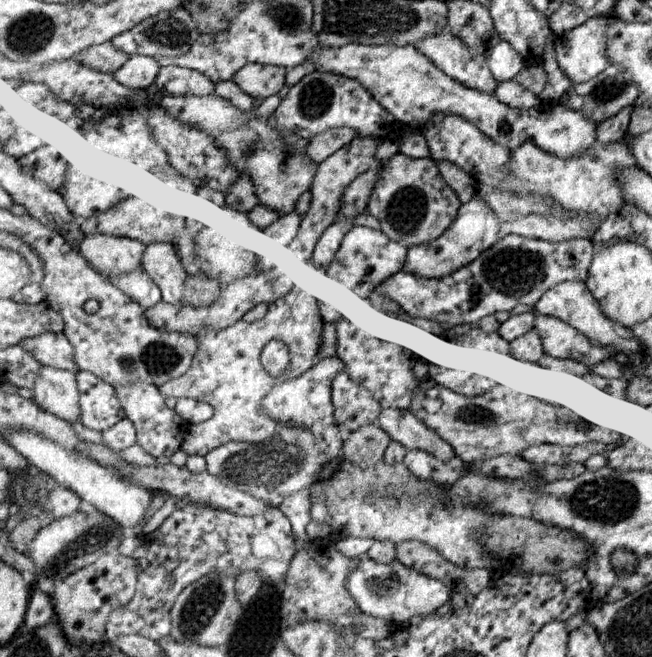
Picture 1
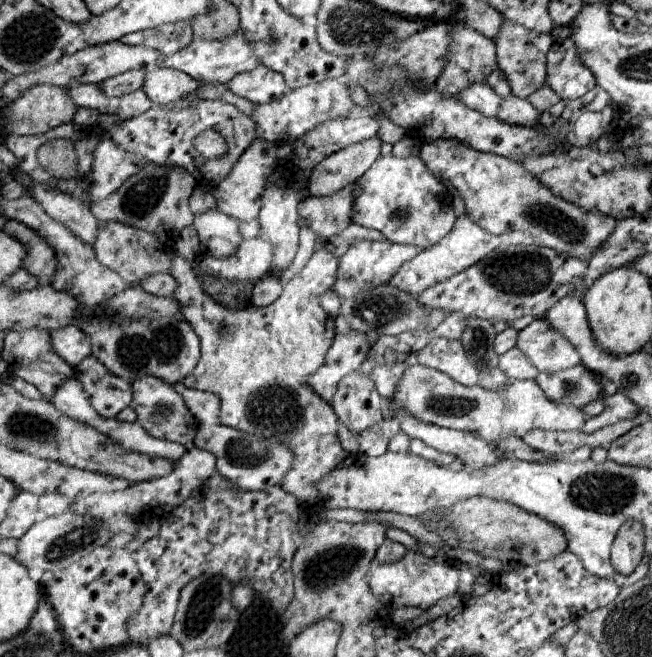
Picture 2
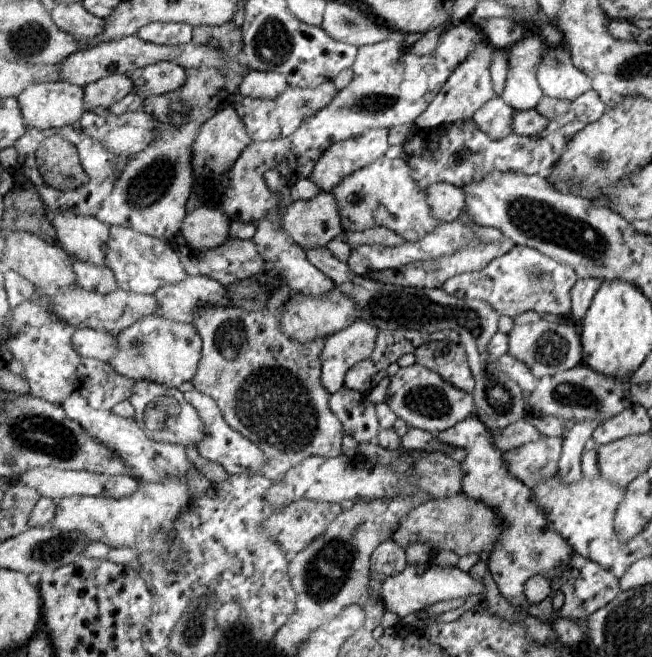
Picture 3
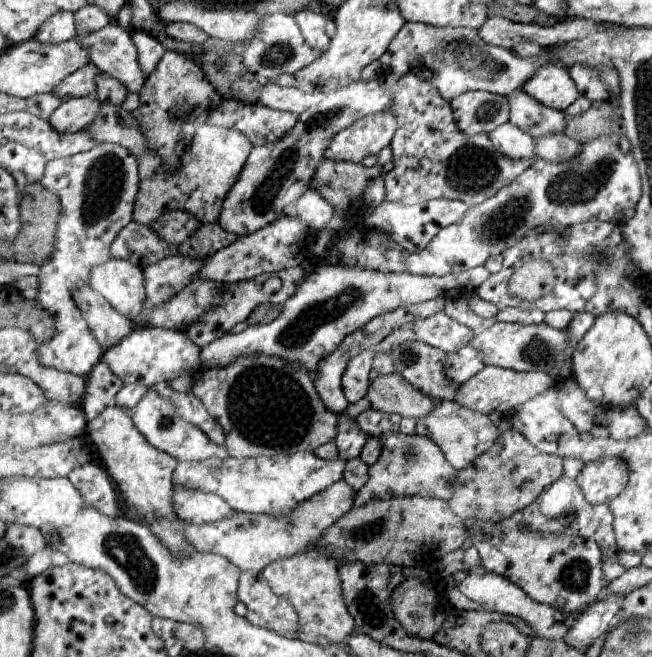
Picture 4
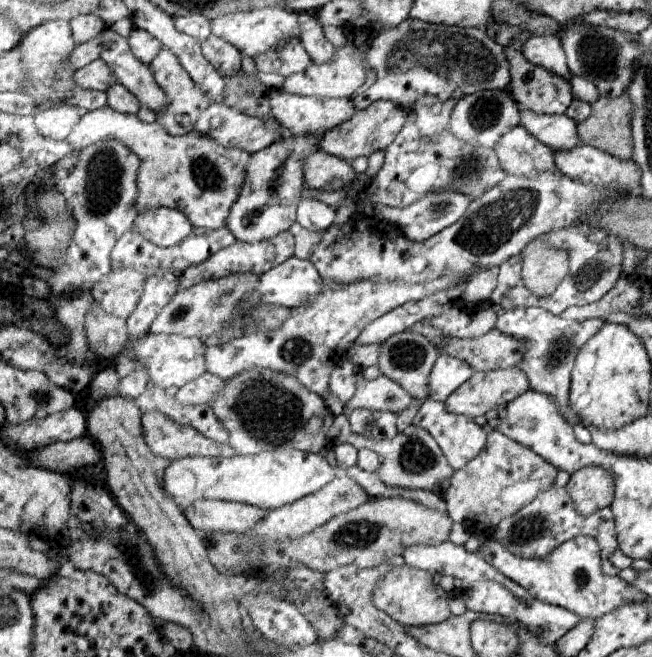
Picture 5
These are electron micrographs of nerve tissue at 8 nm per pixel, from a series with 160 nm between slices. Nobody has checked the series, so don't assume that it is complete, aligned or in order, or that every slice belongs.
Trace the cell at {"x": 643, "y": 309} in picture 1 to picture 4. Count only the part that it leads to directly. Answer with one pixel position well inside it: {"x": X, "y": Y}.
{"x": 615, "y": 364}

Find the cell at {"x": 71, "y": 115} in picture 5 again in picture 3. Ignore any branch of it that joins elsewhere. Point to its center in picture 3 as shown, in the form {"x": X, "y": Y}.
{"x": 105, "y": 93}

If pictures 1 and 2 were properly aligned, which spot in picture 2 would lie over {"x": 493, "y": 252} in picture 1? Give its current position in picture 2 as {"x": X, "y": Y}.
{"x": 488, "y": 261}

